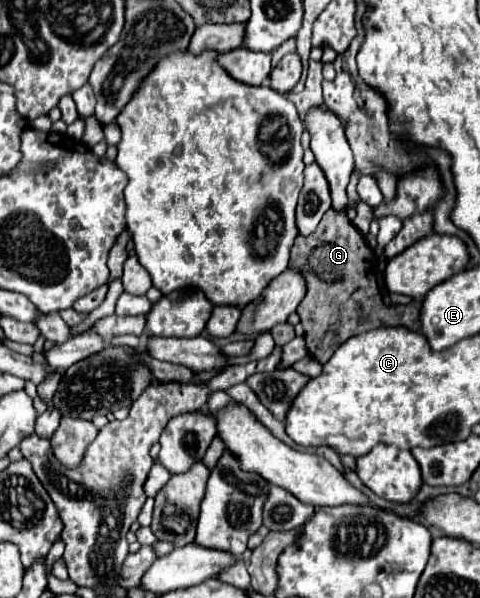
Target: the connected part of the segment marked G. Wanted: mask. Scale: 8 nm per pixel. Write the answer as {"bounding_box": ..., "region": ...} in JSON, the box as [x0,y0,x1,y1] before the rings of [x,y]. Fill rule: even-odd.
{"bounding_box":[288,211,420,363],"region":[[[326,211],[316,235],[296,237],[288,265],[298,269],[306,281],[306,295],[298,305],[298,315],[304,325],[306,347],[314,359],[326,363],[348,337],[380,325],[420,325],[420,305],[384,305],[376,281],[376,255],[346,217],[346,211]]]}

